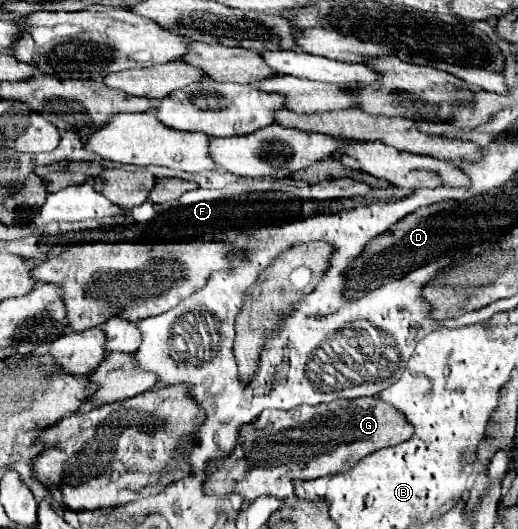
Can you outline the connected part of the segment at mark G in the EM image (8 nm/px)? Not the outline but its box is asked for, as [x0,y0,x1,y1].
[204,396,414,500]

